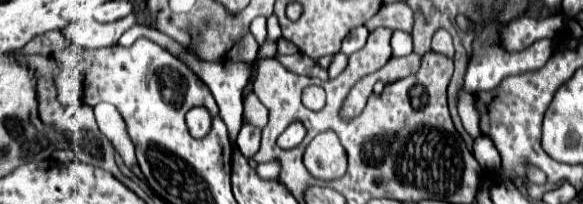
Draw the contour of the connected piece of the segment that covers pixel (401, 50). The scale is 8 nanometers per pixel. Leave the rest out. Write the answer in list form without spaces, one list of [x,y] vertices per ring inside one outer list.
[[[396,31],[392,35],[392,51],[394,51],[394,57],[410,55],[412,53],[412,37],[404,31]]]

